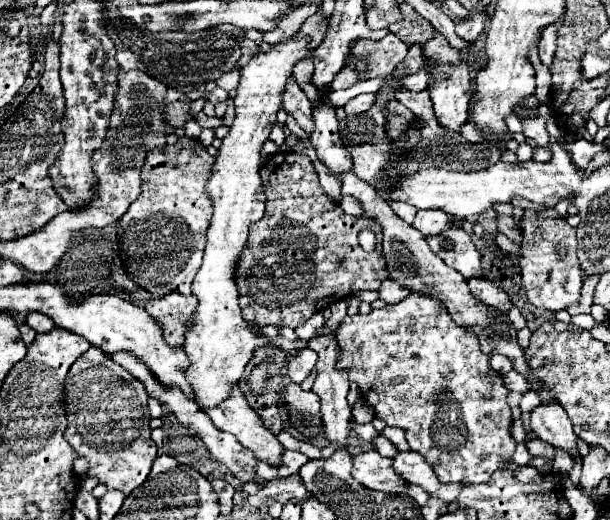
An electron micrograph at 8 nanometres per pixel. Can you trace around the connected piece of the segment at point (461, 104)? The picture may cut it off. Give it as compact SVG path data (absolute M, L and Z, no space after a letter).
M468 44L468 50L460 50L464 58L462 64L438 64L432 68L436 76L428 92L434 102L434 112L440 126L444 126L450 132L460 132L462 126L468 122L470 98L474 94L474 84L468 70L470 48L472 44Z

